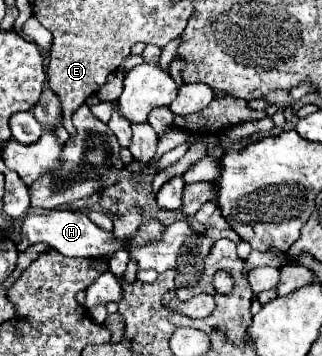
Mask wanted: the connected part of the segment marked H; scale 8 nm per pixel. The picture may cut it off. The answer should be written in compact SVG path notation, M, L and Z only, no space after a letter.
M51 210L47 214L29 214L29 216L23 218L23 224L21 224L21 244L17 244L17 248L25 250L31 244L45 242L53 250L57 250L59 254L69 256L69 258L95 258L95 256L101 256L101 254L111 254L111 252L117 252L121 248L127 248L127 244L147 244L147 238L159 238L159 236L163 236L163 228L165 226L159 224L157 220L149 220L133 236L129 236L123 242L117 242L113 238L113 232L101 230L83 212Z

